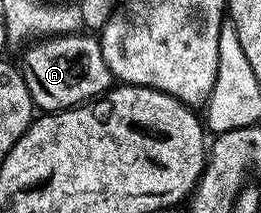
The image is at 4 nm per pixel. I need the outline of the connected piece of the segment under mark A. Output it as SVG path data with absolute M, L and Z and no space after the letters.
M97 34L54 35L50 39L31 42L26 49L20 70L39 112L66 111L69 107L79 106L111 90L112 76L104 61Z

